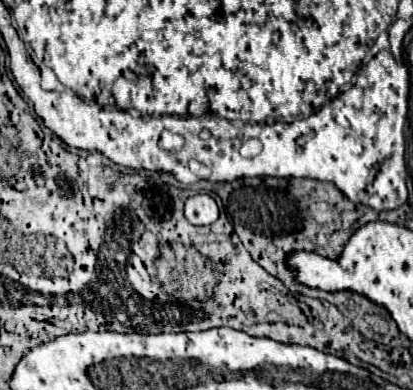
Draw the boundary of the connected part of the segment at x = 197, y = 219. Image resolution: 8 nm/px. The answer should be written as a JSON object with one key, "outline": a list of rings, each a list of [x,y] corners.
{"outline":[[[194,195],[184,205],[184,215],[192,225],[210,225],[218,219],[218,205],[210,195]]]}

